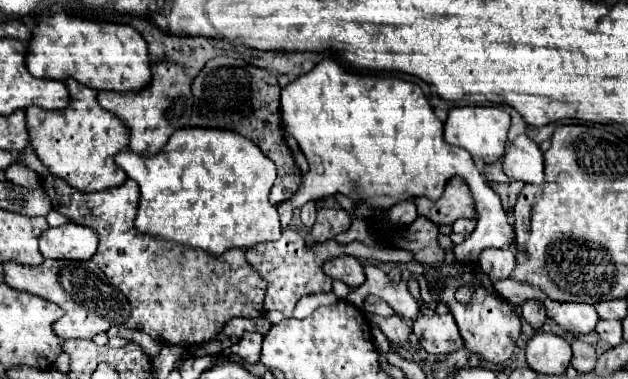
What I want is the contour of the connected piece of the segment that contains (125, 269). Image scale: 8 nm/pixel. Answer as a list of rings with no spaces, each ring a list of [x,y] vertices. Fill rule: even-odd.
[[[24,150],[24,160],[26,166],[40,176],[42,186],[58,212],[74,218],[76,224],[98,232],[100,242],[92,262],[96,262],[112,286],[120,288],[128,298],[130,318],[124,322],[126,328],[140,330],[162,344],[192,348],[218,336],[224,324],[236,316],[262,316],[266,282],[262,282],[260,274],[256,274],[256,270],[246,262],[244,250],[232,248],[214,258],[202,250],[140,234],[134,226],[134,218],[138,214],[138,186],[134,180],[128,178],[122,186],[102,192],[80,192],[72,190],[60,178],[54,178],[38,162],[32,150]],[[158,254],[164,254],[170,260],[168,270],[156,268],[154,260]]]

